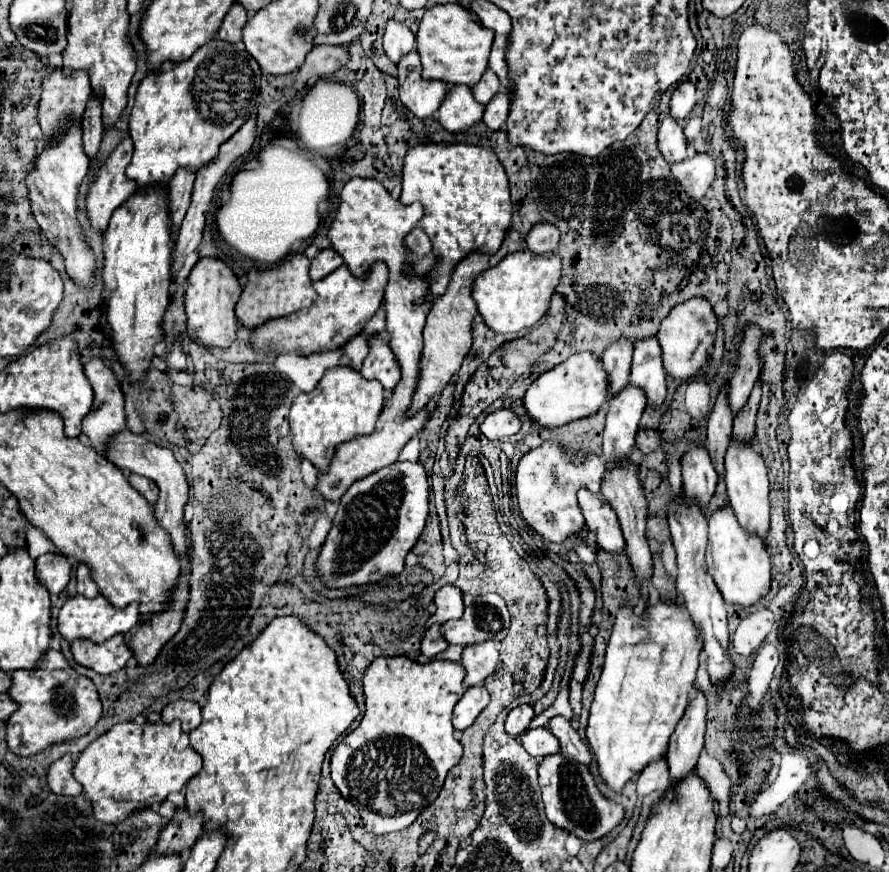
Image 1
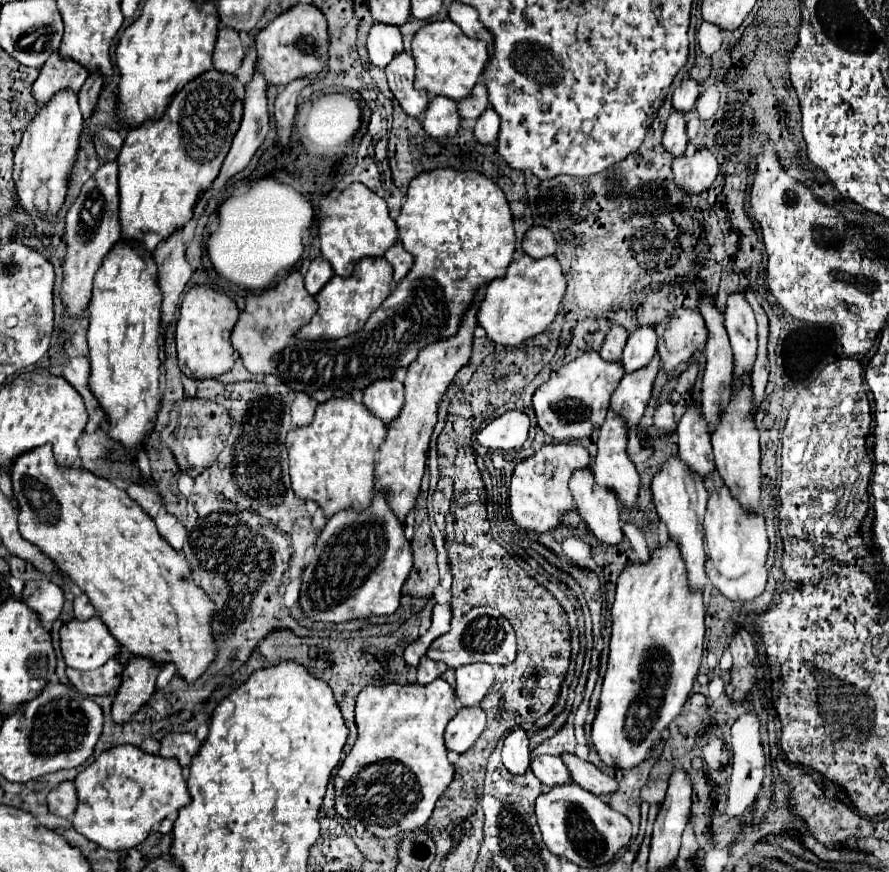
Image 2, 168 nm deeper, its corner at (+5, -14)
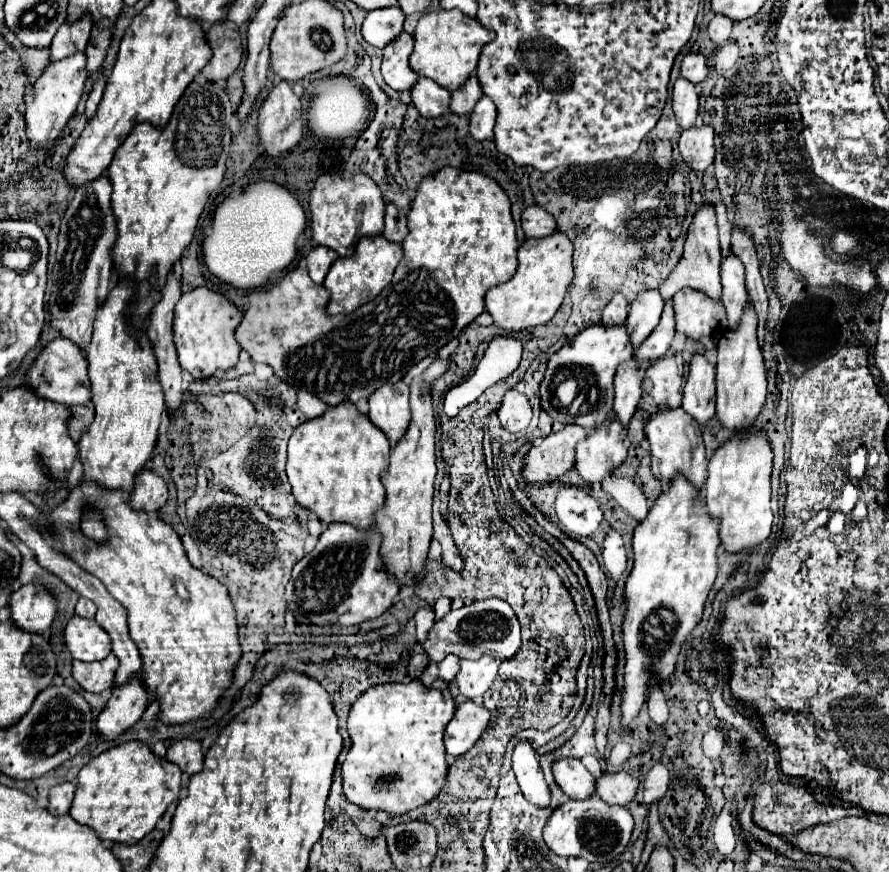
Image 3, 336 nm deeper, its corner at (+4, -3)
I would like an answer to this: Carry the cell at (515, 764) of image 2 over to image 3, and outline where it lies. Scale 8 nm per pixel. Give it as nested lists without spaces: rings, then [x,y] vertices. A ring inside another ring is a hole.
[[[520,739],[512,751],[512,771],[518,779],[518,785],[524,793],[524,797],[538,805],[544,807],[550,803],[550,789],[542,777],[542,769],[538,763],[538,755],[532,747],[530,741]]]

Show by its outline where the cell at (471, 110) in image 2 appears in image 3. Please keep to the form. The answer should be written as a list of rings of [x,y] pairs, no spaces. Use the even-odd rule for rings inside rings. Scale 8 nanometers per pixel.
[[[472,75],[468,79],[468,83],[464,83],[464,87],[460,87],[460,91],[452,93],[452,103],[450,103],[450,111],[456,115],[470,115],[474,105],[480,101],[482,97],[482,87],[478,83],[478,77]]]

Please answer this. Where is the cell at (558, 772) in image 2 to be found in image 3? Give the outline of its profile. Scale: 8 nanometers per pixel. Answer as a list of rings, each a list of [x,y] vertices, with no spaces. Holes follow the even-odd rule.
[[[558,759],[552,763],[558,787],[572,799],[586,799],[594,793],[594,777],[578,759]]]

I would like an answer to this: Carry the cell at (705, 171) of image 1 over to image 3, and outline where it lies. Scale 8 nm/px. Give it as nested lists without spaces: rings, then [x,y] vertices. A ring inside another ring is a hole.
[[[700,125],[682,131],[680,153],[692,171],[704,173],[714,163],[714,129],[710,125]]]

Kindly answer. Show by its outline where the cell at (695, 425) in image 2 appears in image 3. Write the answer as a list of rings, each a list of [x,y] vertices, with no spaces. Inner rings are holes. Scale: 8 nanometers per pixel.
[[[694,355],[690,361],[690,375],[684,385],[682,409],[700,425],[706,425],[714,417],[716,369],[706,361],[704,355]]]

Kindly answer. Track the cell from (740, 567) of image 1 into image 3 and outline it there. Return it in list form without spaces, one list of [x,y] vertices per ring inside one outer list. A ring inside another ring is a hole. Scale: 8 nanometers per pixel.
[[[756,433],[736,435],[726,441],[708,463],[706,479],[706,507],[708,515],[720,521],[720,545],[728,555],[756,549],[770,537],[772,509],[770,509],[770,473],[772,451],[764,437]]]

